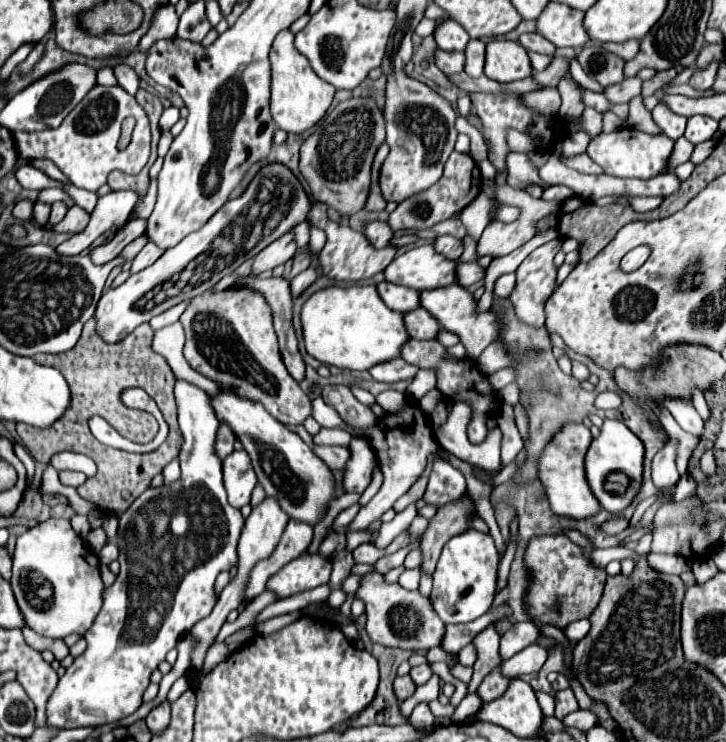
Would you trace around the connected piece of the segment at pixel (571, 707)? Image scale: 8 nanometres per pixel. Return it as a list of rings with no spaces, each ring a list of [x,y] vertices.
[[[572,688],[560,690],[556,694],[556,718],[562,720],[564,716],[568,716],[570,712],[576,712],[576,710],[580,710],[580,706],[578,706],[578,700],[576,700]]]

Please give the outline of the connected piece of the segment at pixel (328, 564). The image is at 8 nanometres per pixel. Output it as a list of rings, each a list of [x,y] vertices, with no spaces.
[[[302,552],[298,558],[280,568],[266,584],[266,590],[276,594],[276,600],[292,594],[312,590],[320,584],[328,584],[332,572],[332,560],[320,556],[320,552]]]

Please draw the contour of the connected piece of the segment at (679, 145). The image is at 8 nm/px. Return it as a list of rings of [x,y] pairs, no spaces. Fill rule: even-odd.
[[[678,138],[676,144],[674,144],[674,150],[672,150],[672,156],[668,158],[668,168],[664,170],[664,174],[672,172],[676,166],[684,164],[690,158],[692,150],[694,150],[694,144],[692,142],[688,142],[686,138]]]

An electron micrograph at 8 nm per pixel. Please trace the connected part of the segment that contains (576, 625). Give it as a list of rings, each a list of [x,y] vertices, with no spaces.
[[[580,620],[578,622],[572,622],[568,628],[566,628],[566,636],[570,638],[570,642],[576,642],[576,640],[582,640],[584,638],[584,634],[588,634],[588,630],[590,630],[590,622],[586,622],[588,626],[580,626]]]

